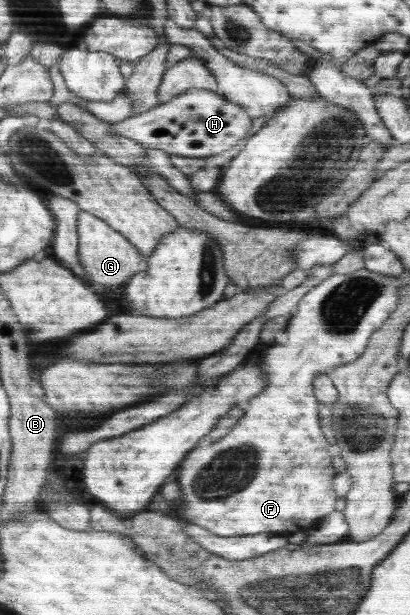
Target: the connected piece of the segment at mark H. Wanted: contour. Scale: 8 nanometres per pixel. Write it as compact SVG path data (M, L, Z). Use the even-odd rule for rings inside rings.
M190 90L185 94L179 95L175 100L165 104L159 104L158 107L151 109L149 112L141 113L136 117L129 117L117 124L111 124L109 132L119 137L133 139L136 143L148 149L155 149L166 152L171 155L181 155L182 157L209 157L223 153L231 147L235 147L241 139L250 137L247 132L251 129L252 121L246 115L242 105L225 100L219 93L208 90Z

